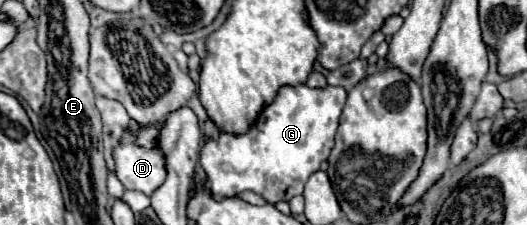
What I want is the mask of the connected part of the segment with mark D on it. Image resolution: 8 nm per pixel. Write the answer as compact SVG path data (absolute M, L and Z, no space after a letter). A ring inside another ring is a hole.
M151 122L151 124L139 124L137 128L135 126L125 128L119 144L113 148L113 160L115 160L115 176L125 186L125 190L139 190L139 192L151 196L165 182L167 170L165 170L165 156L163 156L161 144L159 144L159 136L155 138L153 148L145 148L145 146L137 144L137 132L147 126L153 126L157 130L157 134L163 130L163 122Z

